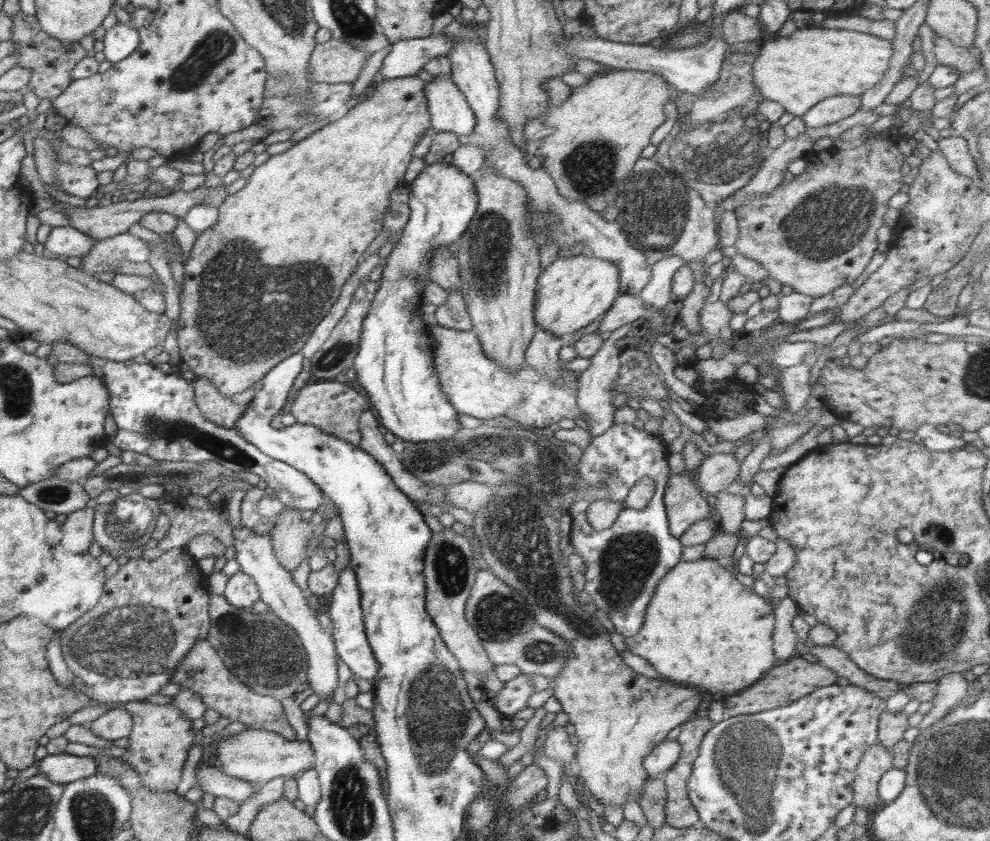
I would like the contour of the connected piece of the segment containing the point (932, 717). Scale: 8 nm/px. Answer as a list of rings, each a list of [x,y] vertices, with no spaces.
[[[950,673],[942,675],[937,680],[937,691],[932,698],[933,706],[924,715],[922,721],[917,726],[919,730],[927,729],[943,716],[948,714],[948,710],[968,696],[969,682],[960,673]]]

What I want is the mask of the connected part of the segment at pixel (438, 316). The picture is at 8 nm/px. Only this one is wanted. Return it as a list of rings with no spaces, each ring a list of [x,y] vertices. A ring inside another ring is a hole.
[[[449,292],[444,306],[438,306],[434,312],[437,325],[442,328],[454,328],[462,332],[473,331],[472,319],[466,309],[466,301],[459,292]]]

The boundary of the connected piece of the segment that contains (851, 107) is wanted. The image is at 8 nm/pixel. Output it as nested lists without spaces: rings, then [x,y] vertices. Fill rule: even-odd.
[[[836,95],[817,102],[802,118],[808,129],[828,126],[852,116],[861,108],[861,98],[854,95]]]

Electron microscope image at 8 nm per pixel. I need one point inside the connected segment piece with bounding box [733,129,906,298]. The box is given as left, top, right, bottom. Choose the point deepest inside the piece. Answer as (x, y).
(814, 232)

